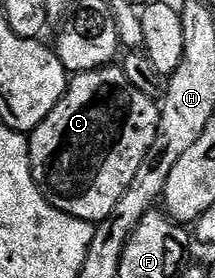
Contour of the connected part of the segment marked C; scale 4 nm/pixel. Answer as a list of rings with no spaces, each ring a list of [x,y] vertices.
[[[104,67],[70,78],[65,95],[49,111],[49,115],[29,134],[31,143],[31,174],[43,197],[52,205],[82,221],[104,221],[117,207],[121,195],[133,183],[137,167],[147,157],[157,139],[159,105],[155,97],[141,92],[124,75],[122,68]]]

